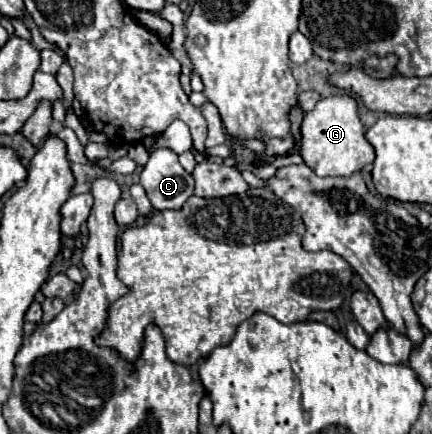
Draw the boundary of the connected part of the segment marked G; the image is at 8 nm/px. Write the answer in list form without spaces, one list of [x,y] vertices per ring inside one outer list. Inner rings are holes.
[[[334,95],[320,99],[316,107],[304,115],[300,127],[300,155],[318,177],[350,177],[374,161],[374,147],[364,139],[364,127],[358,117],[356,101],[350,95]]]

